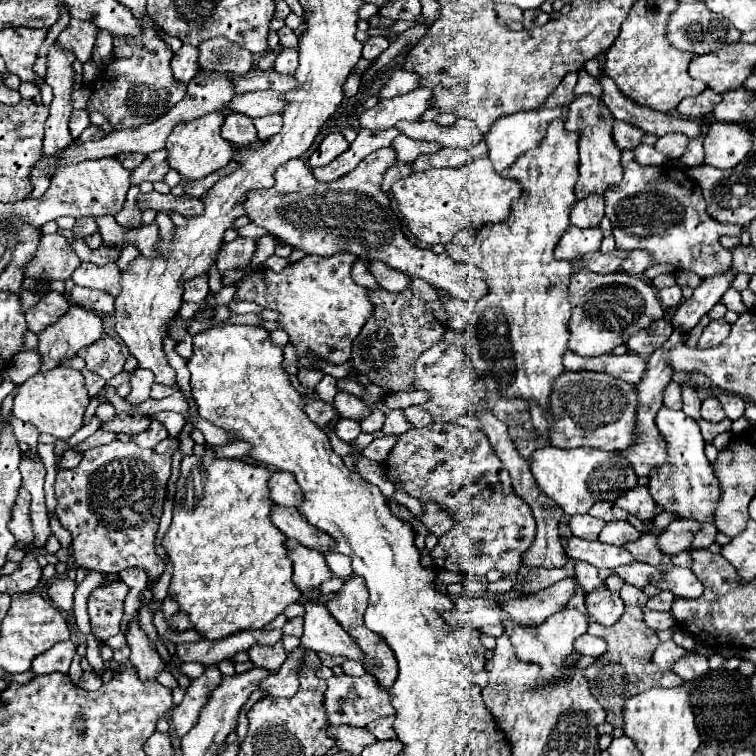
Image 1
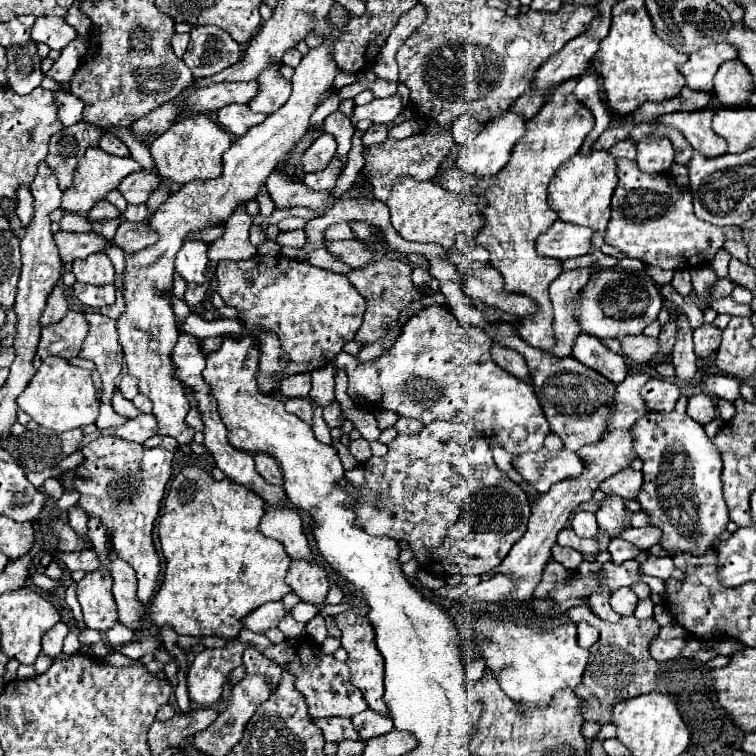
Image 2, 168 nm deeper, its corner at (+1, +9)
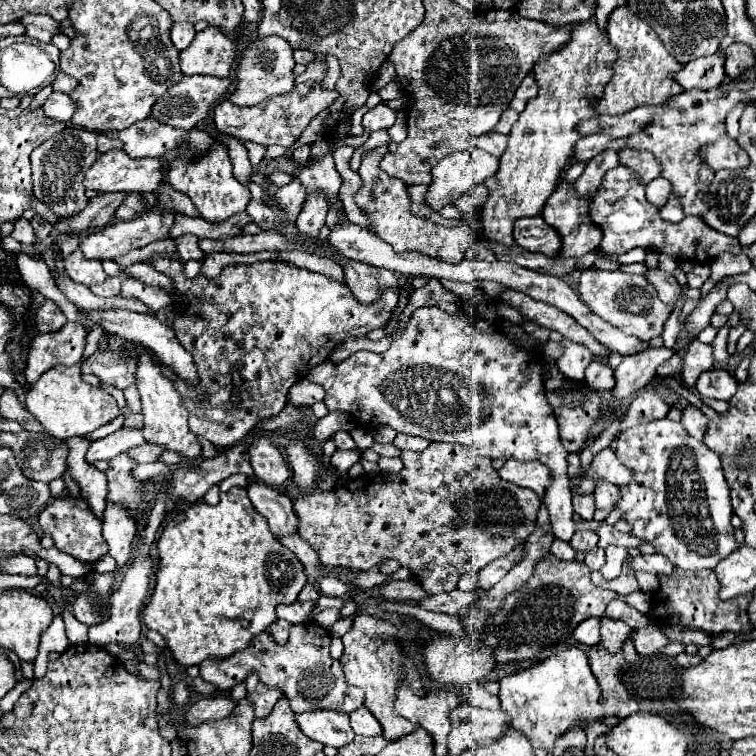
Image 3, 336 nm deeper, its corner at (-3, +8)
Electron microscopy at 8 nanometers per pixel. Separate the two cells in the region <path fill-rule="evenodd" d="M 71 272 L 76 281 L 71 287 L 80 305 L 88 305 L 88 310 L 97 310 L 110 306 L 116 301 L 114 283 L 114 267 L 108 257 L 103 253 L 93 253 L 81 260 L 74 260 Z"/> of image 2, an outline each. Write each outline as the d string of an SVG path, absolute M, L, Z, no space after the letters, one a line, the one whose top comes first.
M93 253L81 260L74 260L71 272L78 283L102 286L114 283L114 267L108 257L103 253Z
M75 282L71 287L80 305L88 305L88 310L97 310L101 307L110 306L116 301L116 289L113 284L94 286Z

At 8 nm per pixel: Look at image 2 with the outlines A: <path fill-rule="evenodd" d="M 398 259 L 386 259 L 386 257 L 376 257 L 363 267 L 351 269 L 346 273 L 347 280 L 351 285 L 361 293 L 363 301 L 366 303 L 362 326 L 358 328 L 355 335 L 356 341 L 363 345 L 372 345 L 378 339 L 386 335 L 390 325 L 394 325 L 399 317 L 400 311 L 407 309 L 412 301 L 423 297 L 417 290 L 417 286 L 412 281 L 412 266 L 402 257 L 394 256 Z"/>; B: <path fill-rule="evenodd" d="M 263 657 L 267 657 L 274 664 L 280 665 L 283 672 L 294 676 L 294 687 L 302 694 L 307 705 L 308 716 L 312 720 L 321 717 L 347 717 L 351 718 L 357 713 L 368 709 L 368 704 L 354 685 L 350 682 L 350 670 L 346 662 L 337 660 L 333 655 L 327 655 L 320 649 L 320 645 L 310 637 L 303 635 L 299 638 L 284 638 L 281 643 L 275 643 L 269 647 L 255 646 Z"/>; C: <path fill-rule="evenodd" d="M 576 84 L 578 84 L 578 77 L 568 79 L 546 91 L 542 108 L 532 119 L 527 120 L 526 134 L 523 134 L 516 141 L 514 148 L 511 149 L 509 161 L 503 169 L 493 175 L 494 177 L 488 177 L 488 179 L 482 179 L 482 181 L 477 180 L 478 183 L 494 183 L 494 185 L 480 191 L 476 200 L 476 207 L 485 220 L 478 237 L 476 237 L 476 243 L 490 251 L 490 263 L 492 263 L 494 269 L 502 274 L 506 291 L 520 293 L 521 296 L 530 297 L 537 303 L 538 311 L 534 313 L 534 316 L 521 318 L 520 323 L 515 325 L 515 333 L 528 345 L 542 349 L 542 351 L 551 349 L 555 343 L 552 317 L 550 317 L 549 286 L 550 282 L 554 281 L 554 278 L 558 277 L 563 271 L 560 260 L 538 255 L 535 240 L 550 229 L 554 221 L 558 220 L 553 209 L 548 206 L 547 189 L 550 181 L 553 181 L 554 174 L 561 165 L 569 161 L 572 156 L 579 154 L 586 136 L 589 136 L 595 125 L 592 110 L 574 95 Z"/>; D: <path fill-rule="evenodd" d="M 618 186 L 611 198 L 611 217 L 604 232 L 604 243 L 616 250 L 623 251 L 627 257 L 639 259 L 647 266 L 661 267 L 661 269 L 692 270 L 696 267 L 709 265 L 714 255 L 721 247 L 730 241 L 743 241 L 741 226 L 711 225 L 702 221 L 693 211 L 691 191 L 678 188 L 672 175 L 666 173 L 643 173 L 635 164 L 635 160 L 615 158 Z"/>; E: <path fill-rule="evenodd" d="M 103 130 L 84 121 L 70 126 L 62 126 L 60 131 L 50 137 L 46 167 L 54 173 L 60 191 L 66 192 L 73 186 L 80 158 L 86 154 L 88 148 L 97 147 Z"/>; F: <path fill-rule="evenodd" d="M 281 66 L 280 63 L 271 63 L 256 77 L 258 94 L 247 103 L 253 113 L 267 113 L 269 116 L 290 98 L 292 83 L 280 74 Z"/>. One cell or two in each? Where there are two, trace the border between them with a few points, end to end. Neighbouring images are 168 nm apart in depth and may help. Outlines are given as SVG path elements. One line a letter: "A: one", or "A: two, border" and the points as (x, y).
A: one
B: one
C: one
D: one
E: one
F: one

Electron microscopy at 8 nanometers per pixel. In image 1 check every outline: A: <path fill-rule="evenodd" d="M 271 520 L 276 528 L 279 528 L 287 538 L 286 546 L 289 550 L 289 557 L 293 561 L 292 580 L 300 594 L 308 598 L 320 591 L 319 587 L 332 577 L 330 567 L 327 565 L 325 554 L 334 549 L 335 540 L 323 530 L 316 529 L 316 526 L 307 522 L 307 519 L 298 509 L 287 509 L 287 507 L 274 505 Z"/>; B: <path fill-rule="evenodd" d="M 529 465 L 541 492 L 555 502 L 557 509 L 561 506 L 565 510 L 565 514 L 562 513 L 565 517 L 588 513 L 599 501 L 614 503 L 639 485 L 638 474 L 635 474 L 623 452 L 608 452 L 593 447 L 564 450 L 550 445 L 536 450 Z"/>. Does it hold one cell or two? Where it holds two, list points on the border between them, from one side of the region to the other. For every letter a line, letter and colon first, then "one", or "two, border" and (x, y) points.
A: two, border (287, 539), (296, 541), (323, 555)
B: one

